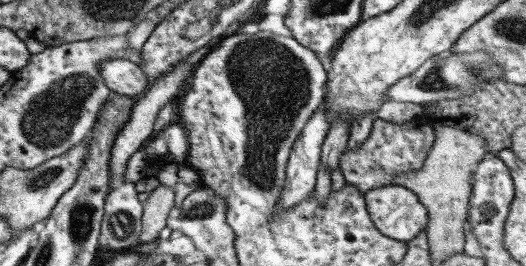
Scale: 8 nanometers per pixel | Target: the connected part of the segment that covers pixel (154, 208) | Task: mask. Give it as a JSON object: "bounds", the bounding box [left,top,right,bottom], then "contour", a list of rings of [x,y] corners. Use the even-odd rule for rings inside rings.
{"bounds":[139,185,175,243],"contour":[[[159,185],[144,202],[142,228],[139,243],[155,243],[160,230],[166,226],[168,213],[175,206],[175,191],[167,185]]]}

